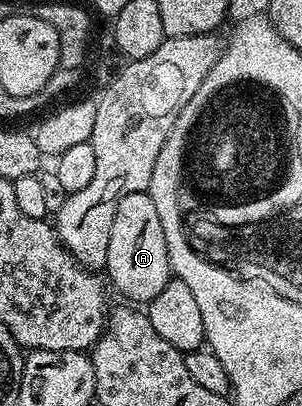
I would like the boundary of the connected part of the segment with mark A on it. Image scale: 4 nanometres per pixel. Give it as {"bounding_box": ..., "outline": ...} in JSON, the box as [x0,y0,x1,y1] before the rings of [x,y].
{"bounding_box":[104,191,171,306],"outline":[[[148,191],[127,194],[115,206],[115,222],[111,222],[111,242],[107,242],[104,271],[109,272],[108,283],[117,287],[118,294],[137,306],[148,305],[171,279],[163,225],[159,223],[155,202],[151,202]]]}

